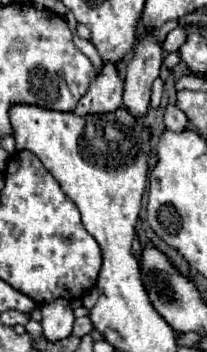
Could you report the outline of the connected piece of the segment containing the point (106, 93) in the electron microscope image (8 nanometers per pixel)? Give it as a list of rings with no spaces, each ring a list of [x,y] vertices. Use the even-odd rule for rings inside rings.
[[[106,64],[102,68],[102,74],[94,78],[88,92],[80,98],[74,114],[86,116],[86,114],[104,114],[114,112],[122,106],[122,90],[124,82],[120,80],[116,68],[112,64]]]

